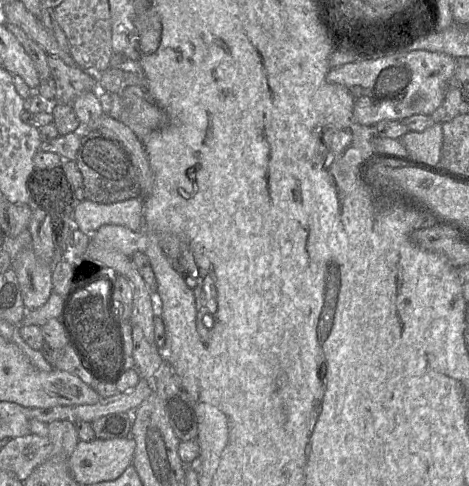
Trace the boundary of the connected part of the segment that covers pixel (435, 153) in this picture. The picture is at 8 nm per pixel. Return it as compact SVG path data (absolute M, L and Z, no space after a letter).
M435 123L422 132L408 131L401 141L410 157L429 164L438 164L443 144L442 124Z

